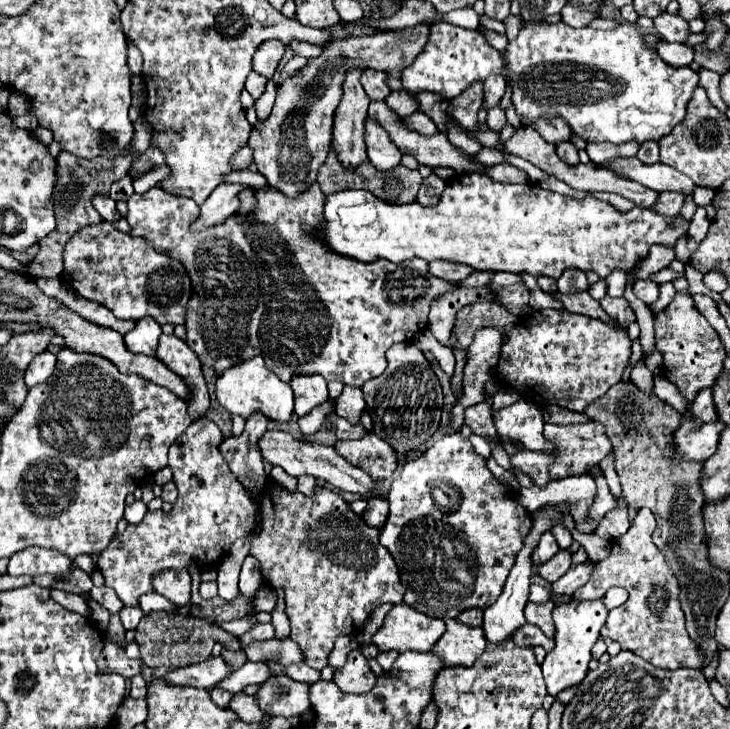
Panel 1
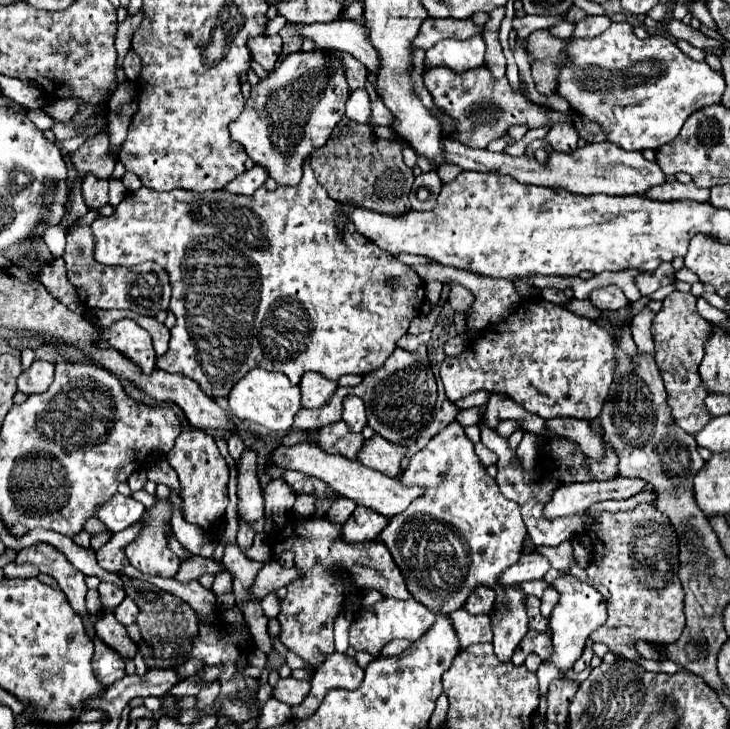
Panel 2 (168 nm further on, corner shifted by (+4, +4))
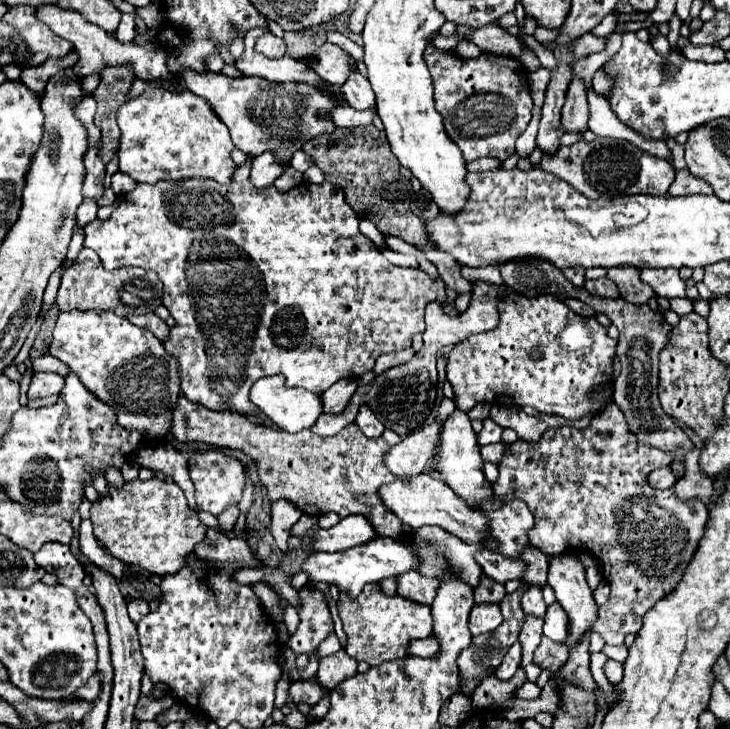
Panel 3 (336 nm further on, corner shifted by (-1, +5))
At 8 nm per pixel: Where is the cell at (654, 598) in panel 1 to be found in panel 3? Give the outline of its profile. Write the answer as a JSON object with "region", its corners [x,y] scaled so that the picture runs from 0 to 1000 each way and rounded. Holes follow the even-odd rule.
{"region":[[[837,554],[837,557],[832,557],[826,565],[821,565],[821,571],[815,571],[815,573],[810,576],[810,582],[807,582],[804,587],[799,587],[799,590],[777,587],[777,584],[774,584],[774,587],[758,587],[758,590],[749,590],[749,593],[741,598],[738,606],[725,609],[725,612],[722,612],[722,609],[725,609],[725,606],[719,606],[719,604],[708,604],[708,606],[700,606],[700,609],[689,609],[689,612],[692,612],[692,623],[689,623],[689,631],[684,634],[684,656],[681,656],[681,661],[675,661],[675,675],[678,675],[678,680],[684,680],[684,683],[686,683],[686,680],[695,680],[695,683],[705,680],[705,683],[716,686],[716,689],[725,694],[725,700],[727,700],[730,708],[733,708],[733,722],[725,727],[725,743],[733,746],[738,754],[744,754],[749,763],[760,763],[760,760],[771,760],[771,757],[782,757],[782,754],[804,754],[804,757],[815,760],[818,765],[823,765],[823,774],[826,774],[826,796],[837,804],[837,815],[834,815],[834,826],[829,826],[829,829],[821,834],[821,837],[823,837],[823,840],[821,840],[821,848],[823,848],[823,850],[815,856],[812,864],[826,872],[829,883],[842,883],[842,886],[845,886],[845,883],[853,883],[853,878],[856,878],[859,870],[873,870],[873,867],[878,864],[878,859],[881,859],[881,845],[897,831],[897,826],[908,823],[914,815],[919,815],[919,812],[927,807],[927,801],[930,801],[930,796],[933,796],[938,779],[941,779],[944,771],[947,771],[947,763],[949,763],[952,754],[955,754],[958,741],[963,738],[966,719],[968,719],[968,711],[971,711],[968,694],[960,691],[960,689],[955,689],[955,686],[952,686],[952,689],[930,689],[919,672],[897,672],[897,669],[886,667],[886,650],[889,650],[892,645],[897,645],[897,642],[916,639],[916,636],[919,636],[919,628],[916,628],[911,620],[900,617],[900,615],[870,609],[870,601],[864,598],[864,593],[859,593],[859,579],[853,576],[853,565],[848,565],[848,560],[845,560],[842,554]]]}

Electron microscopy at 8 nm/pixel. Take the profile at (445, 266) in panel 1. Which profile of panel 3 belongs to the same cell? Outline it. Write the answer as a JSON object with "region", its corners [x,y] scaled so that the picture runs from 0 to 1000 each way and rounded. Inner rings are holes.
{"region":[[[495,302],[495,318],[503,324],[503,326],[508,326],[519,340],[530,340],[530,332],[527,332],[527,324],[519,318],[519,313],[516,310],[511,310],[508,305],[503,305],[503,302]]]}

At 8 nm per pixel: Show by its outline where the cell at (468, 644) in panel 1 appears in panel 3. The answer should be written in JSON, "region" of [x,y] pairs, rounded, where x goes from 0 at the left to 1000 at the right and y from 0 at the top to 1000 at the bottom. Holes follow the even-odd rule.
{"region":[[[653,829],[645,837],[642,845],[642,867],[645,872],[656,872],[662,867],[673,867],[678,864],[684,856],[689,853],[686,840],[684,840],[684,829]]]}

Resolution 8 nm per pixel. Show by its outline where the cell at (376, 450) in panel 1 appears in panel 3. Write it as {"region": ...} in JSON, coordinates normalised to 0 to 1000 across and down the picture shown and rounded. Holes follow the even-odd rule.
{"region":[[[597,576],[582,579],[568,593],[555,598],[547,609],[536,612],[527,620],[527,639],[541,653],[568,653],[577,650],[585,631],[590,628],[601,583]]]}

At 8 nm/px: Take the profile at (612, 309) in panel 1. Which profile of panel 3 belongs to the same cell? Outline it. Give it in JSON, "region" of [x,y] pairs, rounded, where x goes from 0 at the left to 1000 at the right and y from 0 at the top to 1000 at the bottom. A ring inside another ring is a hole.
{"region":[[[834,381],[801,384],[801,398],[804,398],[807,403],[812,403],[812,406],[821,406],[821,409],[851,409],[845,390],[837,387]]]}

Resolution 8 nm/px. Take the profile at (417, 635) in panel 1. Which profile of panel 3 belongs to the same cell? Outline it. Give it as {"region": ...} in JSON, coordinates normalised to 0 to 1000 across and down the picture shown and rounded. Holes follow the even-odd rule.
{"region":[[[503,801],[486,823],[475,823],[467,812],[462,831],[470,850],[470,864],[475,867],[475,897],[486,905],[500,905],[508,914],[519,914],[525,905],[552,903],[558,900],[560,878],[590,872],[593,850],[588,831],[568,829],[549,818],[527,818],[516,801]]]}

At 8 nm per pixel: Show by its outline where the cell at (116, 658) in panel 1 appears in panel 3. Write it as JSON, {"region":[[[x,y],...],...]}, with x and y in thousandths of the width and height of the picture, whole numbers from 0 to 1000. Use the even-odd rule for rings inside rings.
{"region":[[[130,922],[119,933],[119,938],[114,944],[108,944],[108,949],[100,949],[97,955],[114,955],[119,960],[130,960],[136,955],[136,949],[138,949],[138,927],[136,927],[136,922]]]}

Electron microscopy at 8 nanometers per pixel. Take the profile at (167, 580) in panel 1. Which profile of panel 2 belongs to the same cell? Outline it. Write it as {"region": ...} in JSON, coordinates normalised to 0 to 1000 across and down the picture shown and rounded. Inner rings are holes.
{"region":[[[201,660],[200,665],[197,665],[200,675],[214,684],[214,693],[195,704],[195,709],[192,709],[195,731],[189,731],[189,737],[178,748],[173,748],[170,759],[173,759],[173,767],[178,770],[178,775],[184,775],[195,786],[216,789],[216,791],[238,791],[244,778],[247,778],[247,767],[230,753],[230,734],[236,731],[233,712],[236,712],[238,693],[233,690],[233,684],[216,684],[214,682],[214,669],[215,665],[211,660]]]}

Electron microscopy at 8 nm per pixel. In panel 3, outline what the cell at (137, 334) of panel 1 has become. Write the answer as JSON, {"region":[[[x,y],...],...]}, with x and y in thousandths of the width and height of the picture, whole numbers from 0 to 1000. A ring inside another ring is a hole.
{"region":[[[152,425],[84,428],[67,486],[89,497],[136,549],[152,554],[168,587],[212,593],[212,601],[229,595],[234,565],[248,543],[242,497],[201,450],[190,450]]]}

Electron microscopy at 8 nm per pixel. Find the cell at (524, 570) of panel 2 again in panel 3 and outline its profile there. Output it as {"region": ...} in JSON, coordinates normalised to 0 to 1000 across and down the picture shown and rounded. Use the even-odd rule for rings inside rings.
{"region":[[[656,757],[656,774],[662,774],[662,785],[678,798],[692,801],[697,796],[716,796],[716,768],[695,768],[692,763],[678,763],[675,757]]]}

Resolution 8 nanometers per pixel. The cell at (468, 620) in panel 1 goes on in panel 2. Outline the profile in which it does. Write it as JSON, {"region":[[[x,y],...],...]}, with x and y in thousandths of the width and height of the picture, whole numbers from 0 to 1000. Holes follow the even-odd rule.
{"region":[[[649,808],[649,813],[644,813],[644,819],[638,822],[636,835],[647,844],[658,844],[658,841],[671,841],[677,835],[677,824],[679,824],[679,811],[674,808]]]}

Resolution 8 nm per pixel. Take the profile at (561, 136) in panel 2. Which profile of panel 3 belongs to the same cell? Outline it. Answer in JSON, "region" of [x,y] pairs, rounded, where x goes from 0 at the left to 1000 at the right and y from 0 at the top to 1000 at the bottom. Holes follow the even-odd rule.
{"region":[[[785,104],[779,123],[777,123],[777,137],[768,151],[768,170],[774,181],[790,181],[799,184],[804,178],[804,165],[807,165],[807,151],[804,151],[804,132],[799,112]]]}

